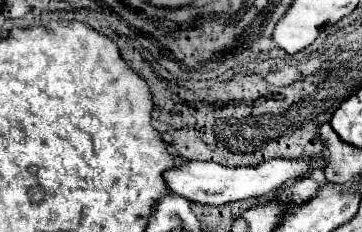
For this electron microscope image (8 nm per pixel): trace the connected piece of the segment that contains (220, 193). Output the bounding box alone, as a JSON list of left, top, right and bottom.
[163,159,315,205]

